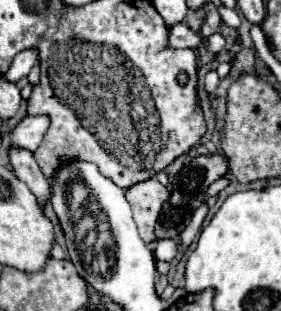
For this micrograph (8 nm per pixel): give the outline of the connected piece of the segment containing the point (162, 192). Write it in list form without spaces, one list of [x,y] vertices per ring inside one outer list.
[[[154,178],[138,182],[136,186],[126,190],[126,200],[132,206],[134,220],[146,244],[156,240],[156,234],[154,234],[156,220],[160,216],[162,206],[168,202],[168,198],[170,198],[170,192],[166,190],[166,186]]]

